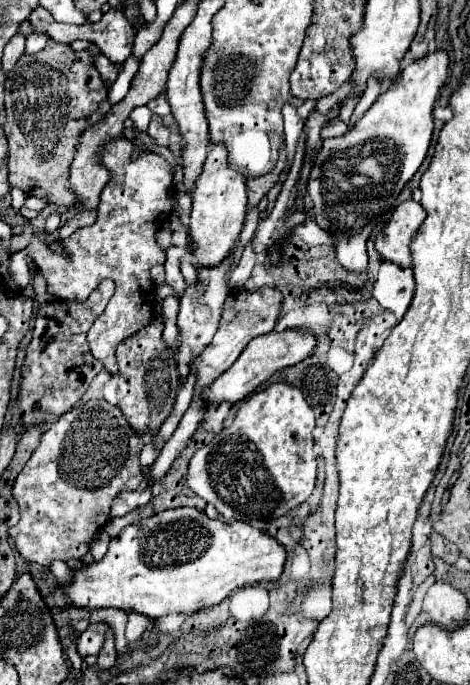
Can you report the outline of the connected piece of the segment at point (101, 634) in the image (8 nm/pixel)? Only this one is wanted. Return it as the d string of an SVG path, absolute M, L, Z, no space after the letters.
M91 623L81 637L77 639L77 651L81 657L87 655L97 655L105 643L105 635L107 635L109 625L107 623Z

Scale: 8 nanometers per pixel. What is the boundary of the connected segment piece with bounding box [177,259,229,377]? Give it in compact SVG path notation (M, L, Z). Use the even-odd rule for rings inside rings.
M229 259L223 261L221 267L211 267L211 269L197 269L199 275L199 283L191 285L185 289L183 297L181 297L181 307L179 307L179 317L177 317L177 325L179 325L179 375L187 377L189 375L189 363L195 355L199 355L199 351L211 343L215 331L217 331L217 323L219 323L219 315L223 309L223 301L229 295L229 289L225 285L227 281L227 273L229 273Z

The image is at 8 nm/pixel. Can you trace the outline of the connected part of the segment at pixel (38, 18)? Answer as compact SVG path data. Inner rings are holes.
M37 7L37 9L29 15L29 25L31 25L31 29L35 29L35 31L39 31L39 33L45 33L45 35L49 35L51 39L55 39L55 41L59 41L59 43L65 43L65 45L71 45L71 43L73 43L73 41L77 41L77 39L93 41L93 43L101 49L101 53L103 53L111 63L115 63L115 65L123 63L123 61L125 61L125 57L131 53L133 37L135 37L135 33L133 33L131 25L127 23L127 19L123 17L123 13L121 13L119 9L111 9L111 11L107 11L99 23L85 23L85 25L61 25L61 23L55 23L55 19L51 17L51 13L49 13L47 9Z

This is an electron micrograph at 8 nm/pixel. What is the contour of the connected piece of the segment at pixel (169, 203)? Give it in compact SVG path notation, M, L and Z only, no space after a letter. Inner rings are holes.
M123 135L119 139L109 139L107 143L103 143L103 147L97 155L97 161L111 173L111 179L101 191L95 223L91 227L81 227L71 237L63 239L65 253L61 255L53 253L49 246L42 243L37 236L32 237L31 245L27 249L29 249L29 255L31 255L39 273L47 281L47 291L51 295L57 295L59 299L83 303L91 295L91 291L99 285L101 279L113 279L115 281L115 285L117 285L115 295L109 301L109 305L105 307L105 311L101 313L101 317L89 329L87 341L89 341L93 357L99 359L111 375L117 375L115 347L123 339L127 339L129 335L133 335L141 327L147 327L155 319L155 283L149 277L149 269L153 265L165 263L165 253L157 245L155 233L157 233L159 225L169 219L169 215L173 211L173 169L161 155L157 155L153 151L139 149L133 141L129 141ZM133 151L139 151L137 161L131 161Z

